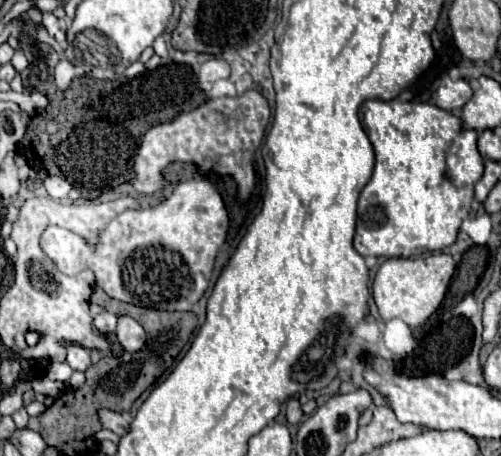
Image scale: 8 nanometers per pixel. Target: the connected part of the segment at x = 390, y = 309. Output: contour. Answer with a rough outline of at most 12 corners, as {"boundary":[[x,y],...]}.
{"boundary":[[448,254],[388,258],[372,296],[384,322],[410,328],[442,304]]}

